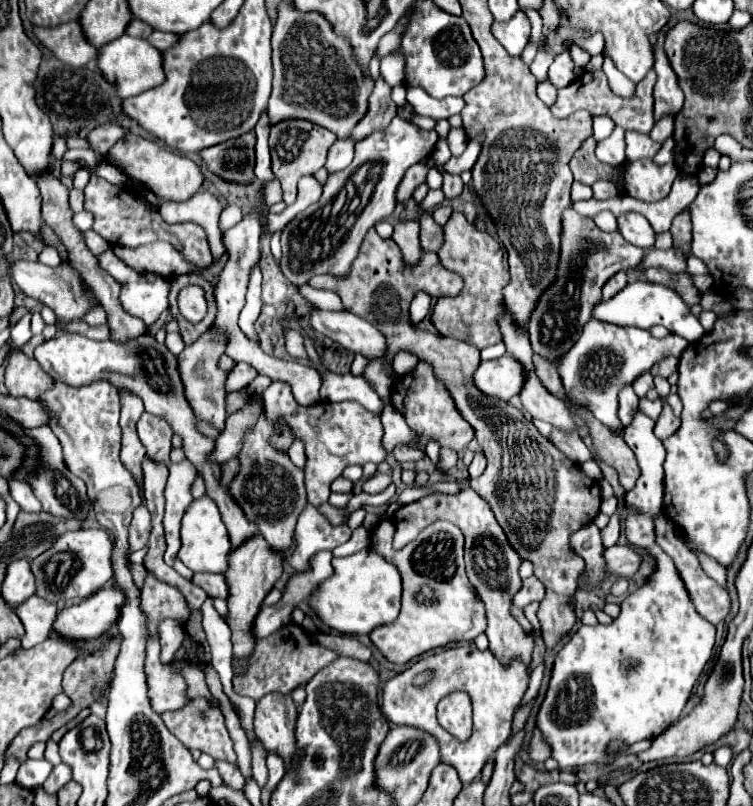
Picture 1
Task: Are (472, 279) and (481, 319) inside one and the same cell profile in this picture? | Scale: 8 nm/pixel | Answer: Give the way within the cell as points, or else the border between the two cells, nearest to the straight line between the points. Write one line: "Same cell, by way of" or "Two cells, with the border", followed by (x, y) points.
Same cell, by way of (479, 298)

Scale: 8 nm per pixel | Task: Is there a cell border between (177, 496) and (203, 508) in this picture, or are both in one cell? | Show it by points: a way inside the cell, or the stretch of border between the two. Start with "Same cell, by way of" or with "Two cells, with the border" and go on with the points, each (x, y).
Two cells, with the border (194, 499), (192, 505), (185, 512), (180, 525), (182, 546), (178, 553), (181, 562), (194, 573)

